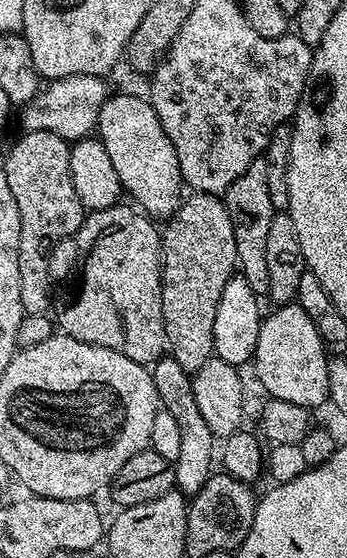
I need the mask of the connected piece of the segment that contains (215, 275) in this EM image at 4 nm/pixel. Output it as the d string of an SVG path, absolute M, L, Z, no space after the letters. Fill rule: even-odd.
M193 193L182 202L177 211L168 220L169 228L164 228L161 237L161 296L163 297L163 321L165 322L165 342L167 351L170 356L173 356L175 361L183 367L188 373L195 373L199 369L203 369L203 365L207 365L209 359L214 358L213 350L213 334L215 333L215 313L219 309L219 297L223 297L223 289L230 276L235 273L235 268L238 266L237 250L235 249L235 229L231 225L231 217L229 210L225 208L224 198L215 195L202 195Z

